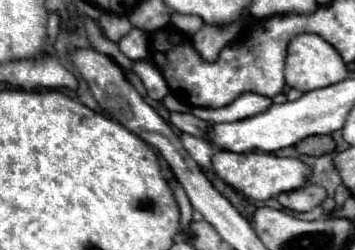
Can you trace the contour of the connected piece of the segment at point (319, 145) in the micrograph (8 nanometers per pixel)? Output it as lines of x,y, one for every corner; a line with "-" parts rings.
315,135
315,137
307,137
303,141
299,141
295,145
295,149
299,153
305,153
305,155
325,155
325,153
331,153
335,149
335,141
331,135

